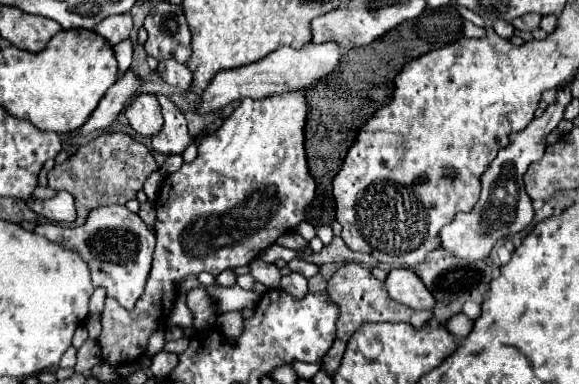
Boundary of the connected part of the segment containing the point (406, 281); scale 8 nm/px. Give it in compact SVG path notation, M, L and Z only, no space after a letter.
M393 268L385 278L385 288L389 298L399 304L405 304L413 310L431 310L435 300L431 292L423 286L423 282L407 268Z

